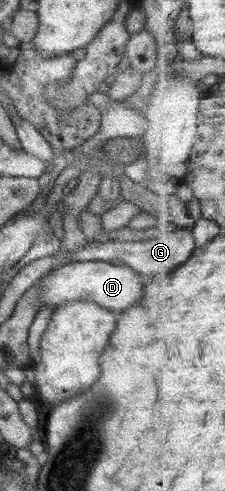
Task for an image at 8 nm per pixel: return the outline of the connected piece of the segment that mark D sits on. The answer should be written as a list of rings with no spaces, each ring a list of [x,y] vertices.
[[[101,260],[70,261],[52,269],[41,282],[40,306],[60,306],[66,302],[94,302],[111,313],[120,313],[137,305],[143,295],[144,284],[137,272],[126,265],[115,266]]]

